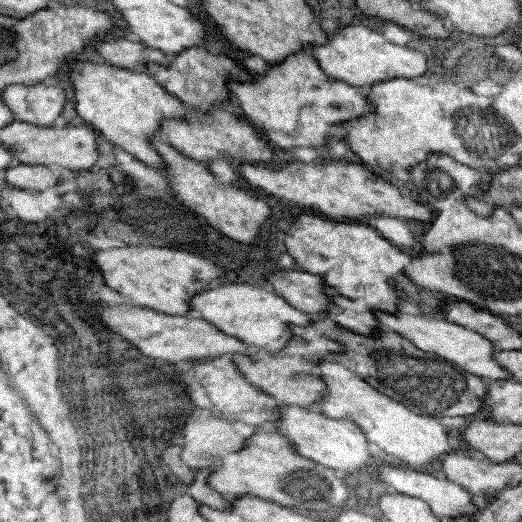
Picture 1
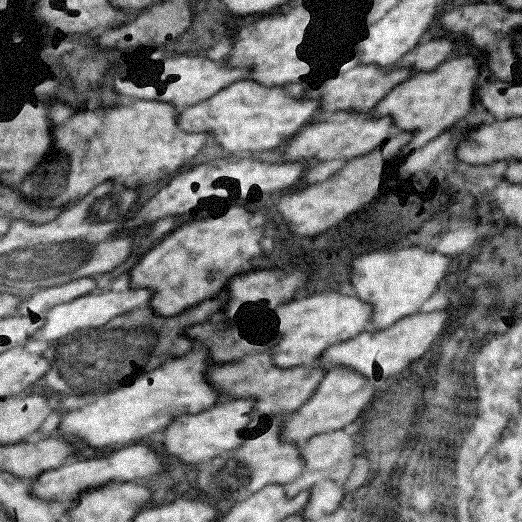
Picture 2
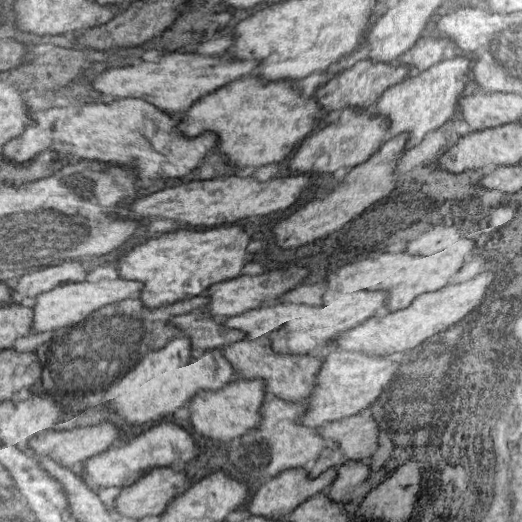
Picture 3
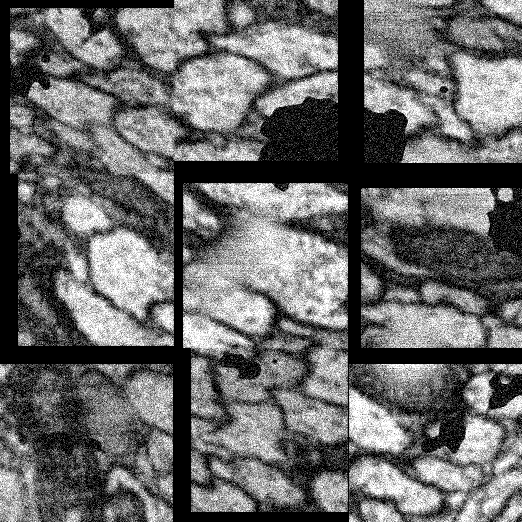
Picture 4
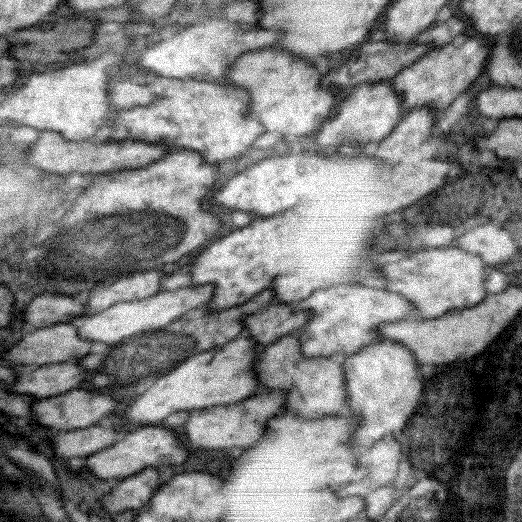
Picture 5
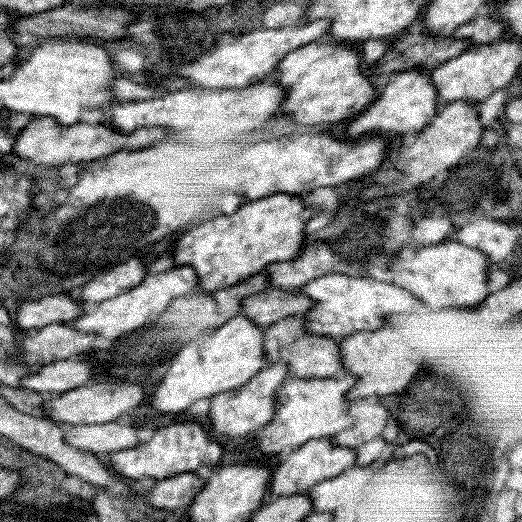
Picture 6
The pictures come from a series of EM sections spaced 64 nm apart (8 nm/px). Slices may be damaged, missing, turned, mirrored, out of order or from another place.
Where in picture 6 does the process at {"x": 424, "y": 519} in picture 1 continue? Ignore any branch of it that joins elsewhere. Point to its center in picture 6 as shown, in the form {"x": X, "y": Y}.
{"x": 179, "y": 493}

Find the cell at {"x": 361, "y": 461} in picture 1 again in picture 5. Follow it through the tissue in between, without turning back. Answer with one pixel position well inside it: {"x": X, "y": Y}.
{"x": 222, "y": 429}

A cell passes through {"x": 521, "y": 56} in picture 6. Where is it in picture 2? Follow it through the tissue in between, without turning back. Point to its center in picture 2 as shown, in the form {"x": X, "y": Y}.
{"x": 430, "y": 101}

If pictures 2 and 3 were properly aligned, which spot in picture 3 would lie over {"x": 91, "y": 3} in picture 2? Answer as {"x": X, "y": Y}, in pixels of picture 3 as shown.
{"x": 53, "y": 11}

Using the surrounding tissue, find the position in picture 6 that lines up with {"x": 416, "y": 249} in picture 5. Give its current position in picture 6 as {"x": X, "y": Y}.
{"x": 405, "y": 244}

